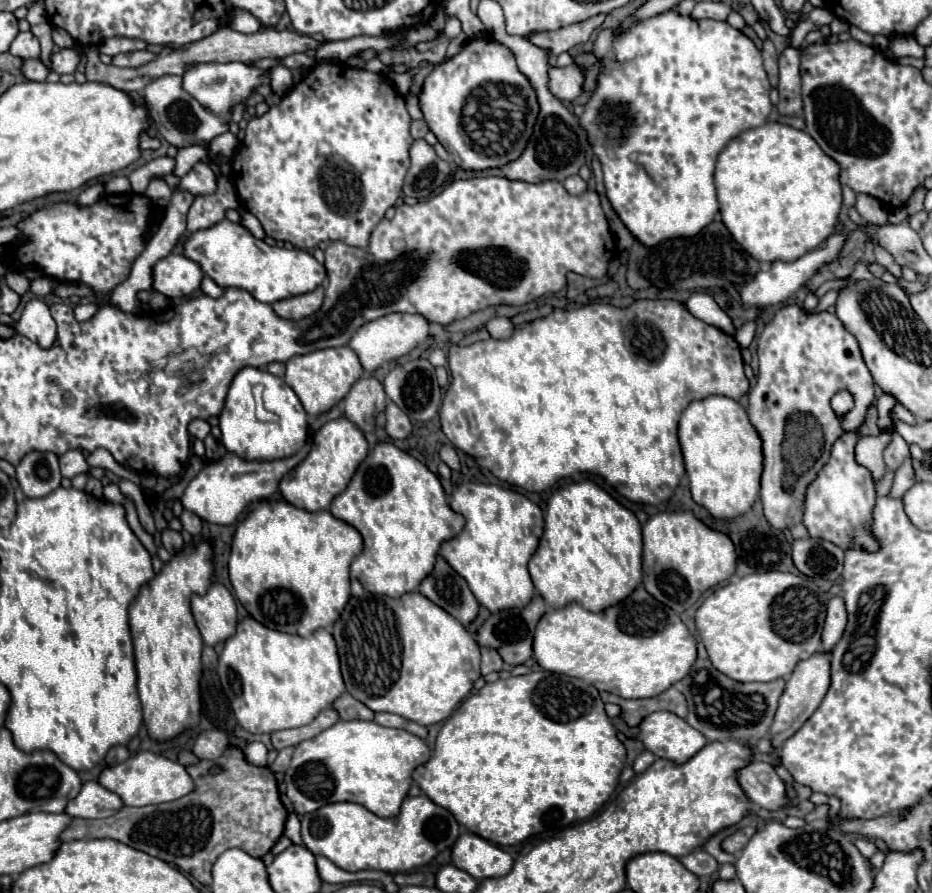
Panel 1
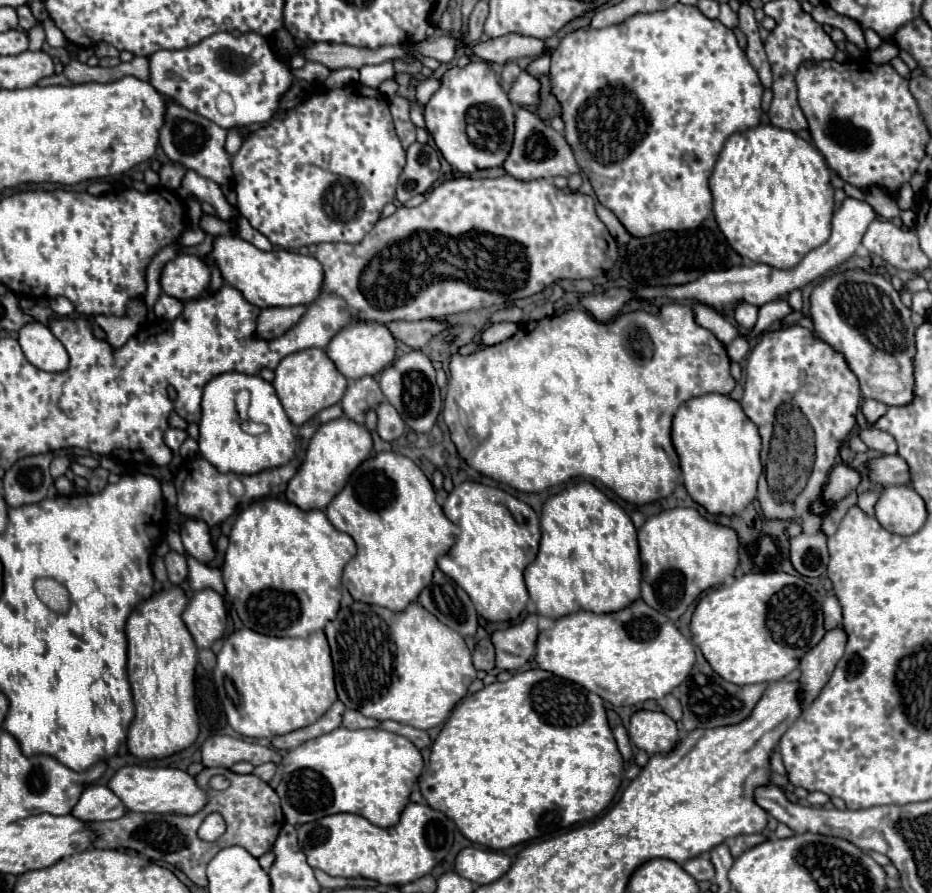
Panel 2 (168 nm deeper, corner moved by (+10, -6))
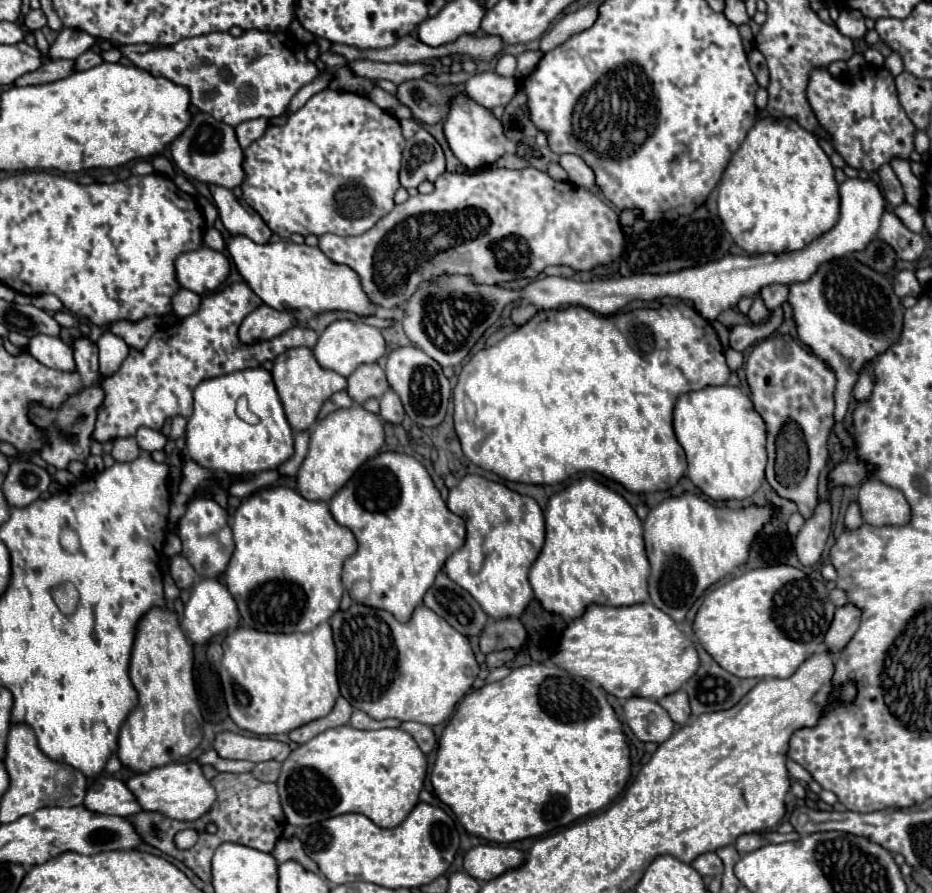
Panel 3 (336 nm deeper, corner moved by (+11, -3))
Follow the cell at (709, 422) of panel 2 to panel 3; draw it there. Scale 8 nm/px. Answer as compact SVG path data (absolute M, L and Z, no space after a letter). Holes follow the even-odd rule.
M720 385L680 395L674 407L674 433L686 453L690 481L710 499L742 501L762 485L766 425L738 387Z

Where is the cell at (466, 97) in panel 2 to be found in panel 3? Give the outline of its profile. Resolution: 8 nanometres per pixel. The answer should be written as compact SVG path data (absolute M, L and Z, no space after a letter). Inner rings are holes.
M460 91L456 97L450 99L450 111L444 119L444 137L456 159L468 169L480 169L484 165L490 165L508 149L508 137L504 135L502 121L490 109L470 99L466 91Z

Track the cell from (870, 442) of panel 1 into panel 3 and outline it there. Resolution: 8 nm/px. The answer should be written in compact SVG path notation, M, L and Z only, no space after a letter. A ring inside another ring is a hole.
M818 505L814 515L804 521L796 535L796 555L802 565L816 565L822 557L826 539L830 533L830 507Z

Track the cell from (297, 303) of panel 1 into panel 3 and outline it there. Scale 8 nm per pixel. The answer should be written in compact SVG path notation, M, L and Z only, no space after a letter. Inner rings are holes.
M260 305L240 325L240 341L242 343L268 341L282 335L294 325L296 325L296 313L278 311L268 305Z

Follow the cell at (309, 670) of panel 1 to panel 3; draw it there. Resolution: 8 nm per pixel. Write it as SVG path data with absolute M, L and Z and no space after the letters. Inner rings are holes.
M328 623L318 625L308 633L262 633L256 629L238 627L230 631L222 643L224 659L220 669L220 683L230 719L254 735L280 735L304 723L320 719L332 711L338 691L336 679L336 647Z

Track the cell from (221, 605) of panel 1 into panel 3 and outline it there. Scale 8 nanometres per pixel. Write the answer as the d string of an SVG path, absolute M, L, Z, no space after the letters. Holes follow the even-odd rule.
M200 579L190 595L190 601L184 607L184 617L182 617L182 629L188 635L188 639L196 645L208 643L214 635L236 629L238 627L238 611L232 595L228 595L228 589L218 583L216 579Z

